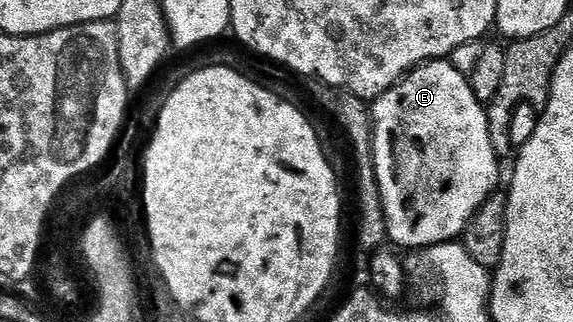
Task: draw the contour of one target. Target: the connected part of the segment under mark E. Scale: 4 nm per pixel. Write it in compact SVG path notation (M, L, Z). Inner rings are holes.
M436 60L433 62L425 62L423 65L418 66L415 70L410 70L404 78L399 81L399 83L394 86L391 90L386 90L380 98L374 99L373 105L370 107L370 115L371 121L373 123L373 145L374 145L374 162L375 162L375 172L376 172L376 180L379 182L380 188L380 196L383 200L383 210L384 214L387 217L387 237L396 247L399 246L408 246L409 249L415 250L418 246L423 246L423 248L430 248L433 246L441 245L444 242L454 242L456 240L462 239L464 235L468 233L469 227L476 221L477 215L475 213L478 212L479 209L483 206L483 201L486 200L487 197L490 196L491 193L495 190L495 185L499 182L499 158L495 155L495 145L497 145L496 139L493 137L491 133L491 120L489 117L489 110L484 103L480 102L479 97L473 92L473 88L471 87L471 79L468 75L462 74L461 72L457 72L457 68L453 68L453 64L450 60Z

